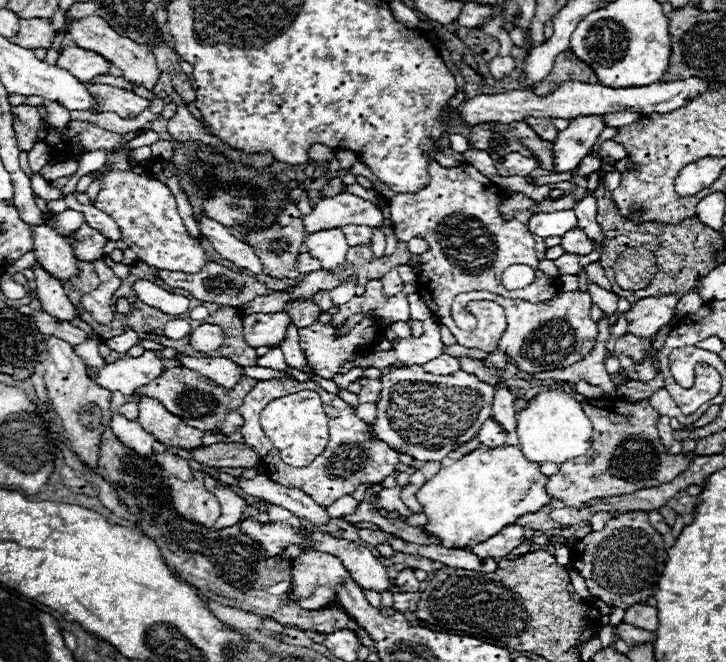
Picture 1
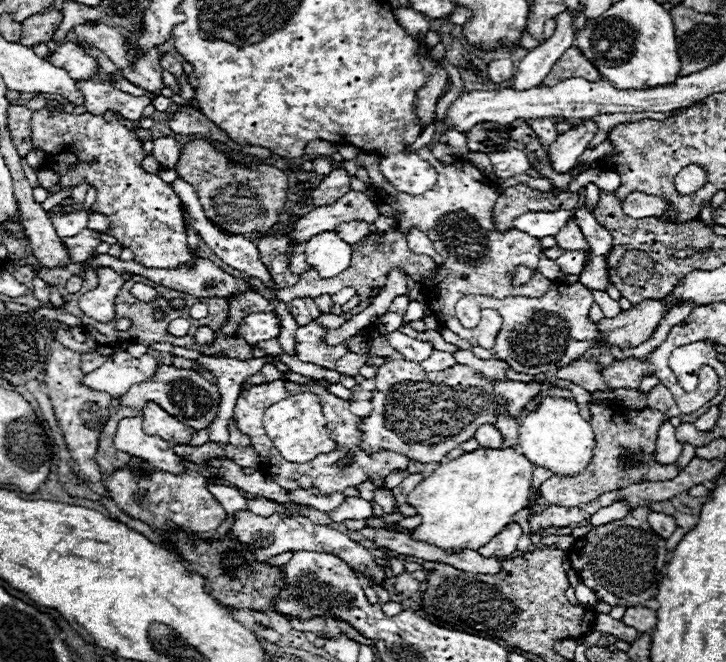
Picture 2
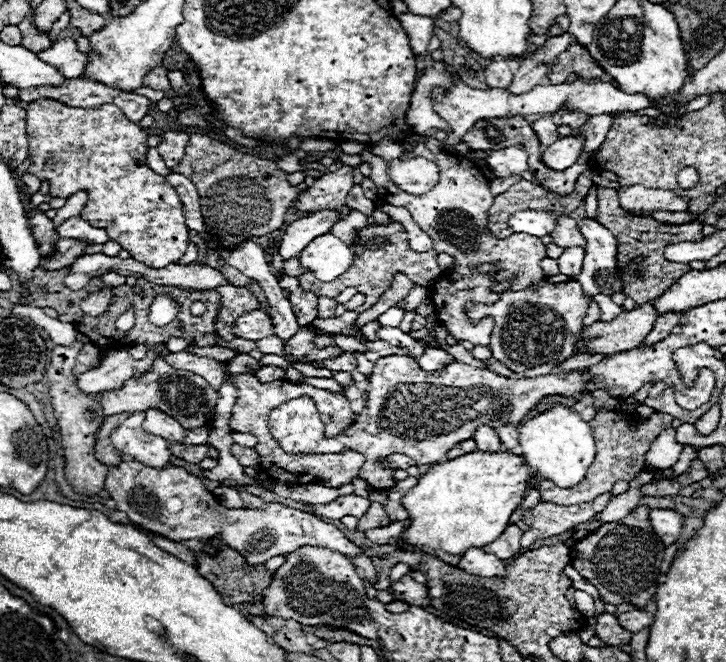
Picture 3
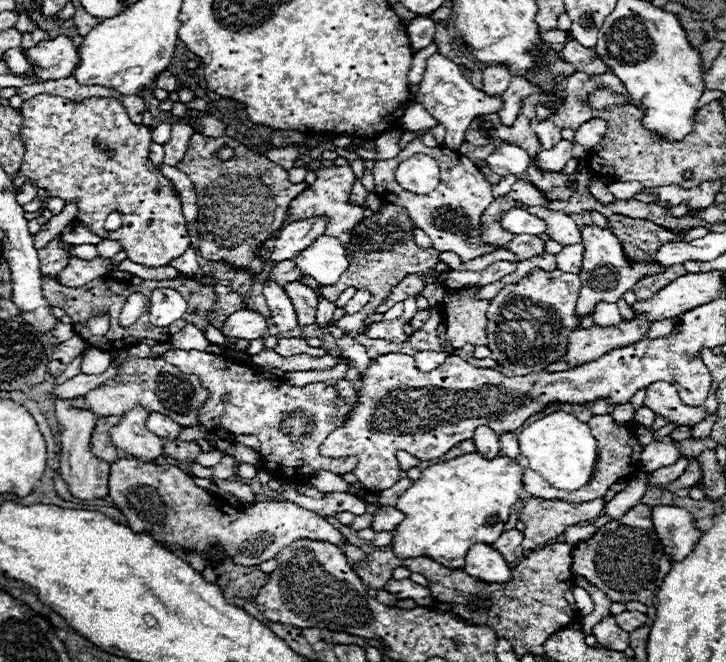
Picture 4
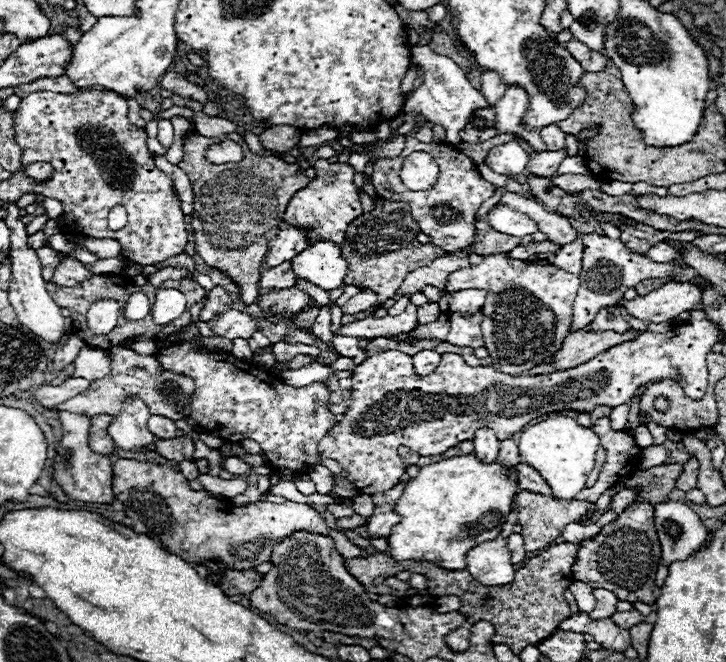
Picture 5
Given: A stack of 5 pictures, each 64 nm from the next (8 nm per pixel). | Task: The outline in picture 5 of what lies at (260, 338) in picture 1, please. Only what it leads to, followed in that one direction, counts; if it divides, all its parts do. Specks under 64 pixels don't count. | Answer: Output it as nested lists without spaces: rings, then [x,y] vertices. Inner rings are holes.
[[[226,310],[224,314],[208,320],[208,326],[216,336],[224,336],[228,340],[234,340],[234,338],[248,340],[258,330],[256,320],[240,310]]]

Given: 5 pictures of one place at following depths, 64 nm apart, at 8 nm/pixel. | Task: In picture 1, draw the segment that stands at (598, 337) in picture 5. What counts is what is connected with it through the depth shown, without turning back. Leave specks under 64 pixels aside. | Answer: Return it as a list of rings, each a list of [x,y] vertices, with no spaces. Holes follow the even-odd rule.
[[[668,294],[668,296],[650,296],[638,300],[628,312],[624,312],[628,328],[624,334],[632,334],[640,340],[654,336],[676,312],[680,296]]]

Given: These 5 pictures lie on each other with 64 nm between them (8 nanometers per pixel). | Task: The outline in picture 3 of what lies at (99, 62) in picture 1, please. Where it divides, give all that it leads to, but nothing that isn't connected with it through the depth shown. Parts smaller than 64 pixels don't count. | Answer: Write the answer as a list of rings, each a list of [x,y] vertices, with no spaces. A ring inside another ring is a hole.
[[[60,38],[50,48],[36,54],[42,62],[54,66],[64,74],[64,78],[76,78],[82,76],[86,66],[86,54],[82,54],[76,48],[76,42],[72,38]]]

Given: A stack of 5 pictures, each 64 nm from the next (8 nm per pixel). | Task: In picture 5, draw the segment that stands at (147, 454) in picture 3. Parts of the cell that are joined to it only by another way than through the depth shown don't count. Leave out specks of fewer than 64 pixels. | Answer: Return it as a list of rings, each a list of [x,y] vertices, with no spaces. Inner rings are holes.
[[[142,400],[126,404],[126,410],[112,418],[108,434],[116,446],[124,450],[140,450],[148,442],[156,442],[156,436],[146,430],[146,418],[150,416],[148,406]]]

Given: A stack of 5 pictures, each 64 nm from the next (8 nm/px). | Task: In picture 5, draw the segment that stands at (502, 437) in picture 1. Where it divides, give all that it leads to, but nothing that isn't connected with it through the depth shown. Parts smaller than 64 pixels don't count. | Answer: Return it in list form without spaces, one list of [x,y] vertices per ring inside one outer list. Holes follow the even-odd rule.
[[[490,428],[476,430],[472,444],[474,444],[474,456],[480,458],[480,462],[484,462],[484,464],[496,462],[498,450],[500,450],[500,440],[494,436],[494,432]]]

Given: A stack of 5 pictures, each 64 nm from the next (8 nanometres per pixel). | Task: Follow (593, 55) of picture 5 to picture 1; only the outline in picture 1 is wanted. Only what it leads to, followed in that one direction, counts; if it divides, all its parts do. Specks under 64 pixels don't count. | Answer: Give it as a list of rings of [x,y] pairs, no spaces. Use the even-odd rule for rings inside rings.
[[[566,50],[564,54],[558,54],[558,56],[556,56],[556,62],[554,62],[552,72],[550,72],[540,84],[536,84],[534,90],[536,90],[536,94],[548,94],[548,92],[552,92],[560,82],[566,82],[566,80],[598,82],[594,70],[592,70],[586,62],[578,60],[572,50]]]

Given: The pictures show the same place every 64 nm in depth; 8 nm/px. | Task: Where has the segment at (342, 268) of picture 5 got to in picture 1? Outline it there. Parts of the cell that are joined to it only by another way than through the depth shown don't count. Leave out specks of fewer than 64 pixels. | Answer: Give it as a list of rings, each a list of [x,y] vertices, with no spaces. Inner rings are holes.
[[[340,228],[320,230],[316,234],[310,234],[304,242],[308,246],[308,252],[320,260],[324,270],[336,270],[346,262],[346,252],[350,246],[346,244]]]

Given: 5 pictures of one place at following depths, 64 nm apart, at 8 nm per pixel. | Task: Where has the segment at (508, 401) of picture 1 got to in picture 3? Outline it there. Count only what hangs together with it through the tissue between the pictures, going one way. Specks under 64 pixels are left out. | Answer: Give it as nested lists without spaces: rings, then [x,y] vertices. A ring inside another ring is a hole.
[[[502,426],[496,430],[502,442],[502,450],[504,452],[512,452],[512,454],[520,454],[520,444],[518,444],[518,428],[516,426]]]

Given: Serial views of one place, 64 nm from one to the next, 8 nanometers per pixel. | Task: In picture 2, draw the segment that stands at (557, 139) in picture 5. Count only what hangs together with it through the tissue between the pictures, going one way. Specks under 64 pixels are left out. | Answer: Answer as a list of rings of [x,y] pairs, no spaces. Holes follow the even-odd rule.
[[[532,118],[532,120],[528,120],[528,124],[532,126],[532,130],[536,132],[536,136],[540,138],[540,142],[544,146],[550,146],[558,138],[558,132],[550,118]]]

